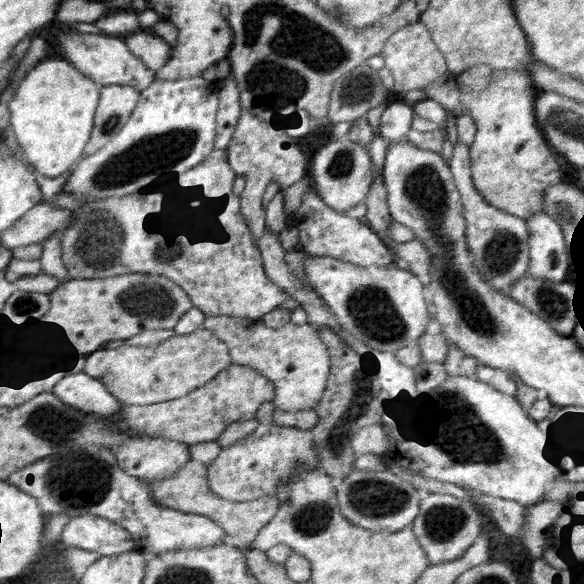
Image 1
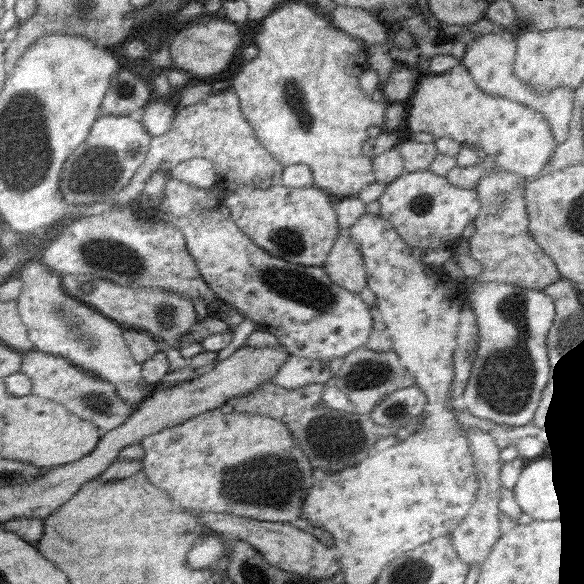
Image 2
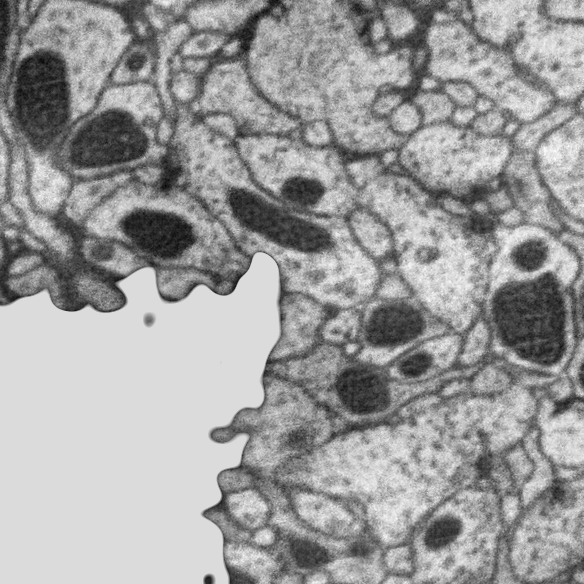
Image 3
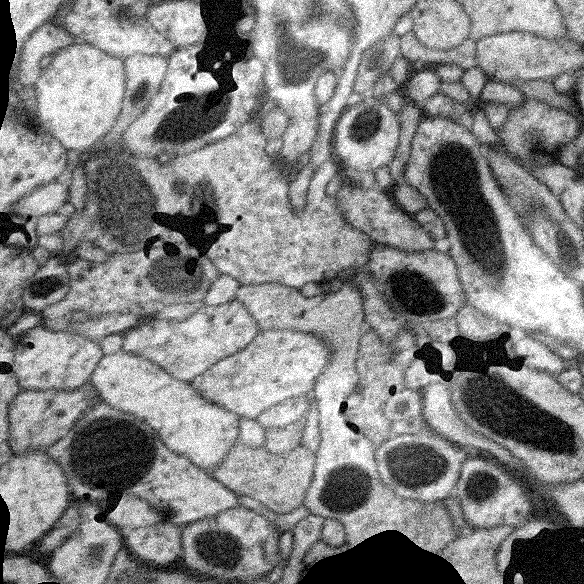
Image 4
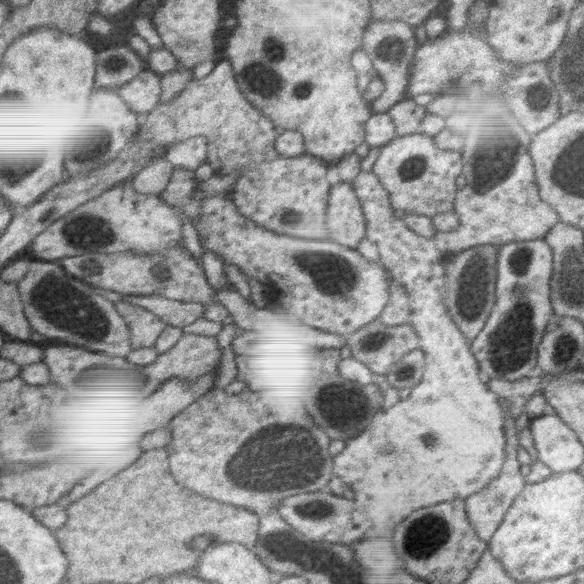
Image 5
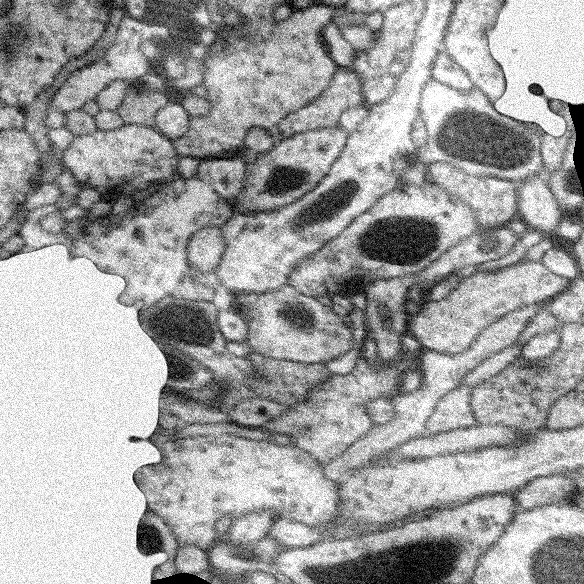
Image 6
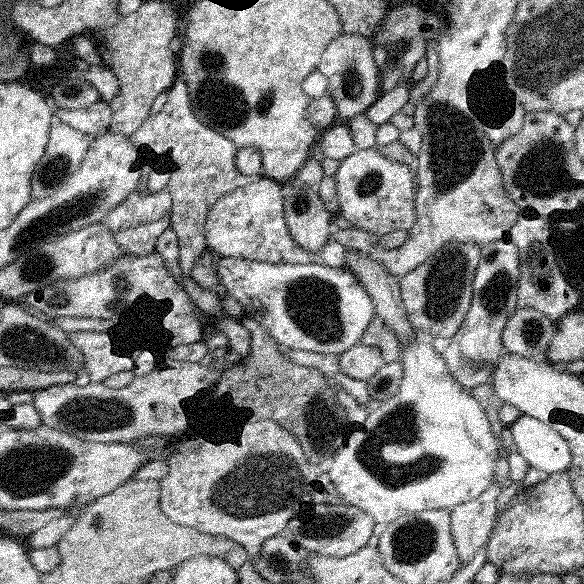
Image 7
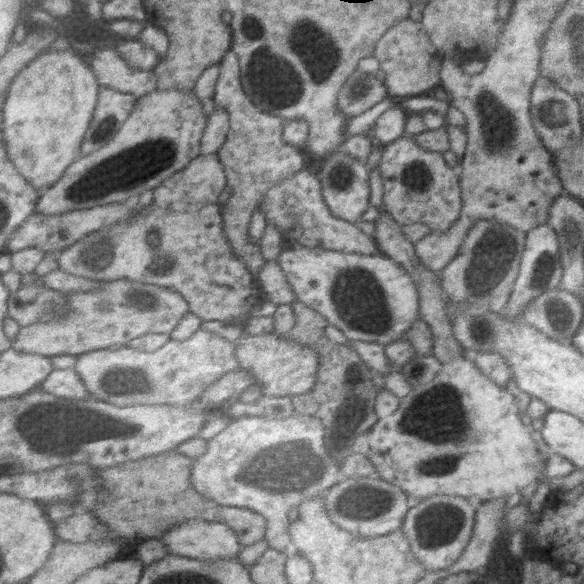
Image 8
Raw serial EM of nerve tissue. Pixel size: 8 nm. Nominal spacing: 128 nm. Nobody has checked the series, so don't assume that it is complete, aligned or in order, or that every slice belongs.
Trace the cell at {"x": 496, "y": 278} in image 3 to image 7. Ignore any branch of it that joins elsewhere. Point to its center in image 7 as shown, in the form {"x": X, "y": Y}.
{"x": 471, "y": 359}

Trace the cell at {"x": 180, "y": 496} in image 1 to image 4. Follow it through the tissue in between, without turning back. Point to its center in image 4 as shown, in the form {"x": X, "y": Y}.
{"x": 279, "y": 482}

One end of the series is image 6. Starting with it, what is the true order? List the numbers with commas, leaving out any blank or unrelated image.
6, 3, 2, 5, 7, 8, 1, 4

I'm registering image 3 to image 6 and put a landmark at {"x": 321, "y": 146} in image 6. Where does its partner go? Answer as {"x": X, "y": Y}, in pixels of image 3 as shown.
{"x": 252, "y": 147}

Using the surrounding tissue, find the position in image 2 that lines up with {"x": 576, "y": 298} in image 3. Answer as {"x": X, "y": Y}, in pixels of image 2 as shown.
{"x": 547, "y": 353}

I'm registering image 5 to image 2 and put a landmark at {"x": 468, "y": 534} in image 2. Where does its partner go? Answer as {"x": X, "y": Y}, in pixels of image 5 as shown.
{"x": 480, "y": 493}

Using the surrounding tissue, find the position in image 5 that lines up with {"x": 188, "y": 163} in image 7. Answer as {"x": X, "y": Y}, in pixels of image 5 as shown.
{"x": 232, "y": 137}

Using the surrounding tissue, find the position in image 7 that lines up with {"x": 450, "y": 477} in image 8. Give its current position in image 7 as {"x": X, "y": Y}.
{"x": 429, "y": 487}

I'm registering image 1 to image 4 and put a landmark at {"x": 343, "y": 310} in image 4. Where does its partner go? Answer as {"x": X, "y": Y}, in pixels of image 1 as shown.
{"x": 315, "y": 339}

